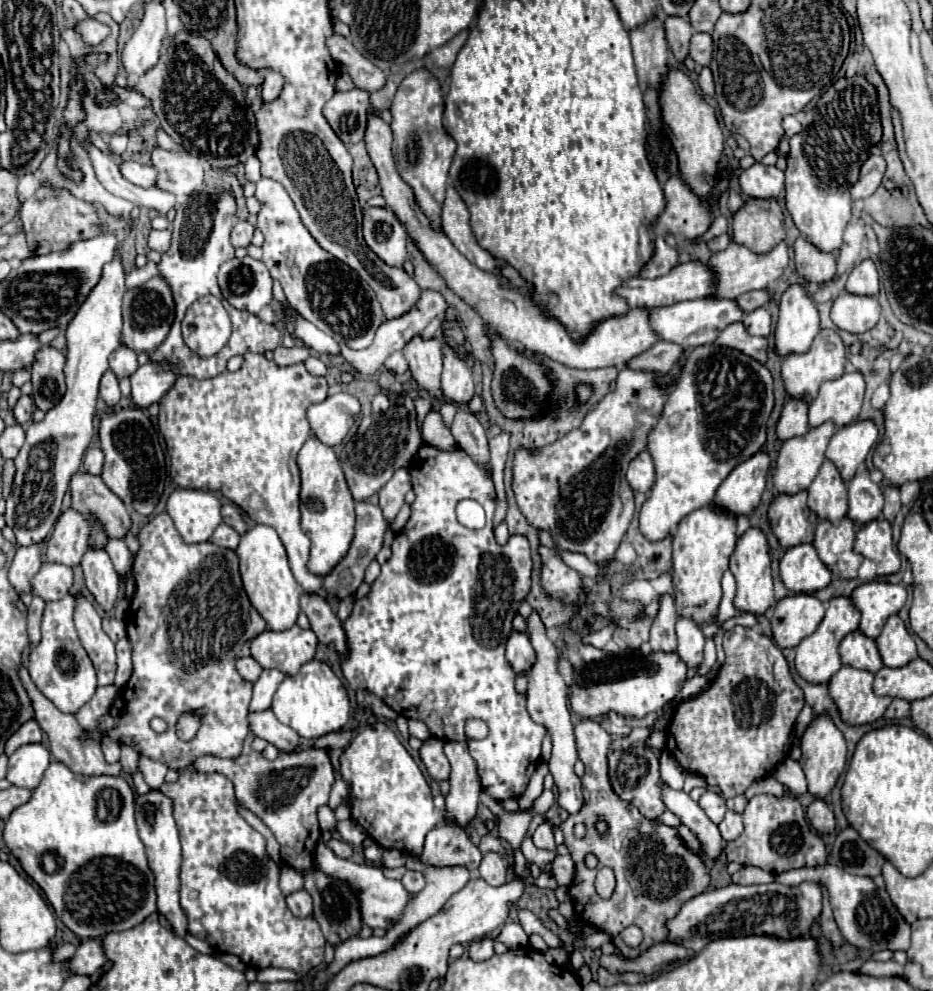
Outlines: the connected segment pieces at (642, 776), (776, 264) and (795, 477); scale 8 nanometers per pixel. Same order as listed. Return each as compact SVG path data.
M630 747L624 751L610 753L608 755L608 777L610 777L610 785L614 793L618 793L622 801L630 801L648 821L654 821L666 811L660 799L660 763L658 763L658 755L654 749Z
M732 241L724 251L714 253L710 257L708 265L710 265L710 269L714 269L714 273L718 277L714 297L736 299L742 293L748 293L748 291L754 291L754 289L766 289L770 283L774 283L782 277L784 269L788 267L788 245L782 241L774 249L770 249L768 253L760 255L760 253L754 253L748 247L738 245L738 243Z
M826 421L820 427L812 427L804 437L792 437L782 443L782 449L776 459L776 475L774 475L776 493L798 493L802 489L808 489L808 485L816 477L816 473L824 461L824 451L828 447L828 441L834 435L834 431L836 431L834 423Z

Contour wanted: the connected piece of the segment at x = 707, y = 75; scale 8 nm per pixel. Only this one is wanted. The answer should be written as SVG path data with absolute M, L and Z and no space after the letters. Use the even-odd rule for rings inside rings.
M702 67L700 75L698 75L698 85L704 95L714 95L714 81L712 81L712 73L708 67Z

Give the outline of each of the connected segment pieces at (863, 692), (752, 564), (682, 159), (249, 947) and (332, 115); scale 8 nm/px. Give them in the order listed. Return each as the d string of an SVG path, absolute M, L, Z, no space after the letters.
M842 665L830 679L830 697L846 723L864 725L874 723L884 715L892 697L878 697L872 689L874 673Z
M750 527L744 535L738 537L736 549L730 557L730 571L736 577L738 593L734 599L734 605L742 611L754 613L756 617L766 613L770 603L774 601L774 591L772 591L772 569L770 569L770 547L766 535L758 527Z
M670 69L670 77L666 77L666 85L658 89L658 95L660 95L660 109L664 123L672 131L672 145L678 153L682 177L694 193L708 197L724 149L724 135L716 119L716 113L702 99L702 95L696 93L692 79L680 69Z
M182 771L178 781L160 787L174 801L174 819L182 843L180 865L180 905L188 919L188 933L206 939L216 953L232 953L248 967L282 967L292 971L314 971L322 965L326 939L312 917L296 917L286 907L278 887L280 869L266 853L266 837L254 831L236 811L234 787L220 773Z
M364 89L336 91L334 97L324 105L324 117L328 119L334 133L344 141L346 147L360 143L364 139L368 123L370 99Z

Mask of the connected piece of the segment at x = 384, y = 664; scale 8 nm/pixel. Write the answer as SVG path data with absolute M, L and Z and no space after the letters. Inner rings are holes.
M420 447L412 465L410 465L410 477L412 477L412 485L414 485L414 493L416 493L416 501L412 503L412 515L406 523L406 527L396 533L396 539L392 543L392 557L382 565L382 575L372 583L370 593L362 599L358 599L354 603L352 615L348 617L348 621L344 623L346 635L348 635L348 657L344 657L342 661L342 671L344 671L344 679L348 681L350 689L370 689L372 693L376 693L386 705L390 705L398 715L406 717L406 719L418 719L424 721L430 729L430 733L442 741L464 741L468 743L470 755L476 761L480 779L482 779L482 787L484 791L494 797L496 801L508 799L508 797L520 797L534 773L534 769L538 767L540 761L540 745L542 739L546 735L546 729L538 723L534 723L526 711L526 697L518 695L514 689L514 671L510 667L510 663L506 661L506 641L512 633L512 619L518 613L520 603L528 597L530 593L530 577L532 577L532 551L530 551L530 543L524 535L510 535L510 539L500 545L494 537L494 529L492 529L492 519L494 519L494 509L496 509L496 489L494 489L494 481L492 475L486 473L484 469L478 469L478 465L474 465L472 457L464 451L464 449L454 449L454 451L440 451L436 447ZM462 499L474 499L478 501L484 509L486 509L486 525L478 531L474 529L466 529L458 523L456 519L456 503ZM468 719L482 719L486 721L490 733L486 739L476 741L476 739L468 739L464 733L464 725Z

